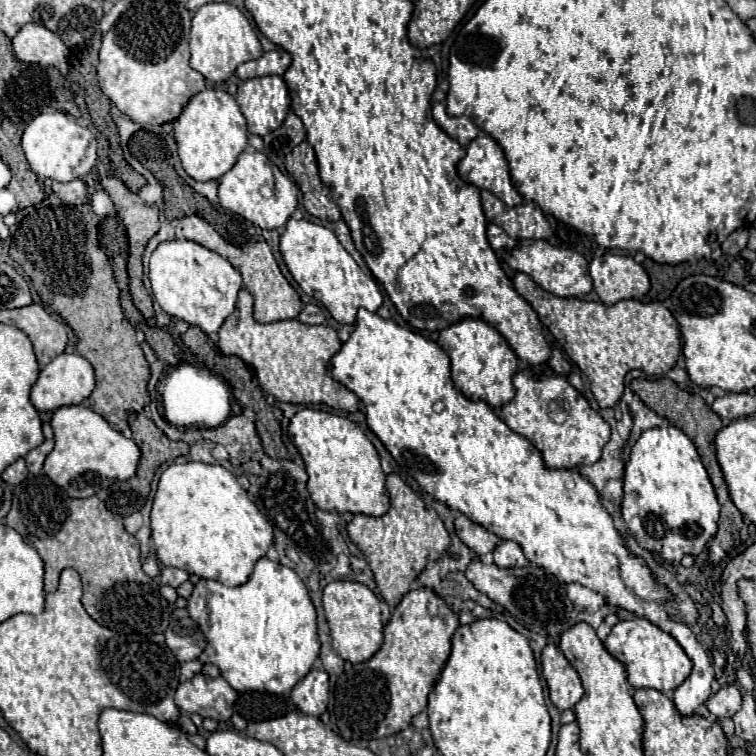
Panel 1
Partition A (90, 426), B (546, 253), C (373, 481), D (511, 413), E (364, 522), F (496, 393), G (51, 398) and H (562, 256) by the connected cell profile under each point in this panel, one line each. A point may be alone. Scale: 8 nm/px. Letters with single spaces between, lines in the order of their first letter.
A
B H
C
D
E
F
G

